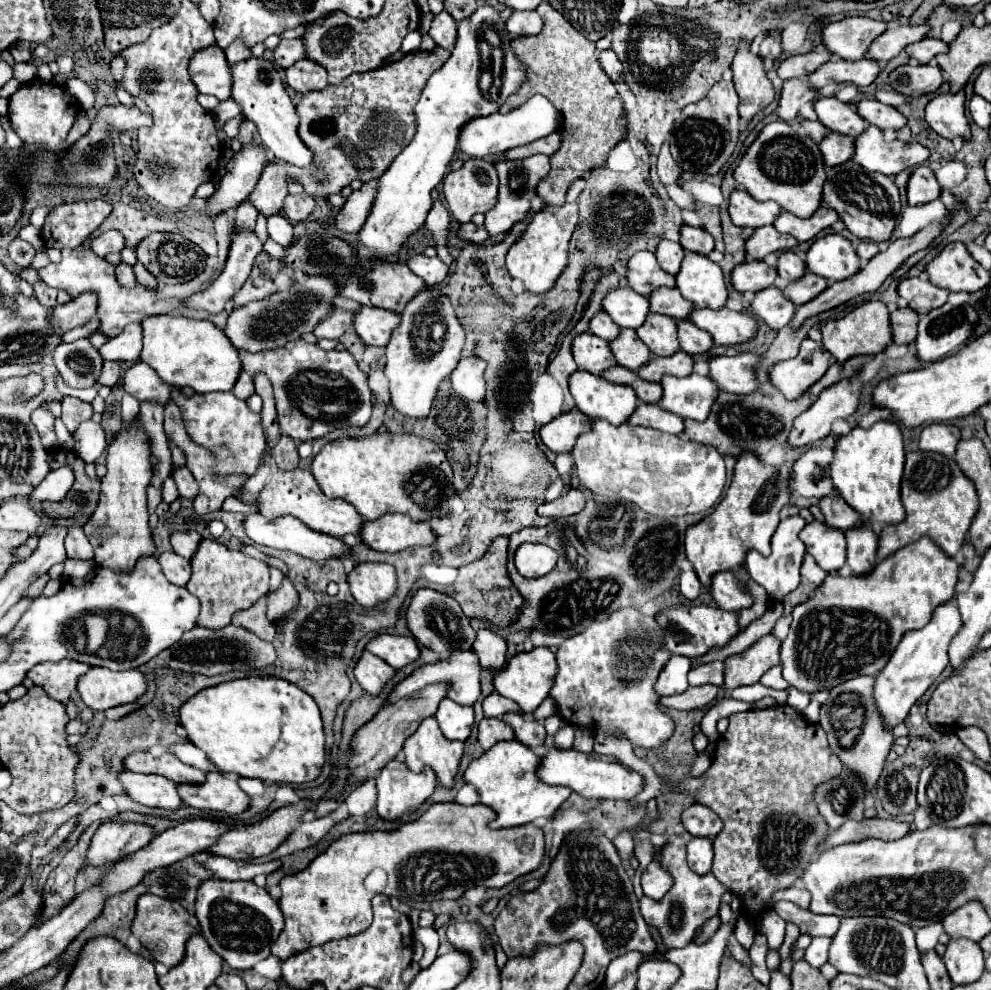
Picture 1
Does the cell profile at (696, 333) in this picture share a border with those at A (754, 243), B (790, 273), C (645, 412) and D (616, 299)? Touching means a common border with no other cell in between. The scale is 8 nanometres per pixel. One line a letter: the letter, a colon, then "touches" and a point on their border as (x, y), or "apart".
A: apart
B: apart
C: apart
D: apart

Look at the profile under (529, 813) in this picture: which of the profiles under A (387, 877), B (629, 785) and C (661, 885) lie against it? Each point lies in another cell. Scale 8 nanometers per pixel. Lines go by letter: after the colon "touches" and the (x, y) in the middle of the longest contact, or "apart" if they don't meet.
A: touches (504, 827)
B: touches (547, 782)
C: apart

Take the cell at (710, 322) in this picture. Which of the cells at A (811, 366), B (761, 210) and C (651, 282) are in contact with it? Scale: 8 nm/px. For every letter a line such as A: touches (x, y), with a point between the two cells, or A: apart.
A: apart
B: apart
C: apart

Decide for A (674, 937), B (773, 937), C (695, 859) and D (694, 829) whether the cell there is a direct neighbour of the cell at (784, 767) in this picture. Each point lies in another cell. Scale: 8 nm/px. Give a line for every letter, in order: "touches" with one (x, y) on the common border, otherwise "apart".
A: touches (719, 881)
B: touches (762, 913)
C: touches (713, 855)
D: touches (715, 813)

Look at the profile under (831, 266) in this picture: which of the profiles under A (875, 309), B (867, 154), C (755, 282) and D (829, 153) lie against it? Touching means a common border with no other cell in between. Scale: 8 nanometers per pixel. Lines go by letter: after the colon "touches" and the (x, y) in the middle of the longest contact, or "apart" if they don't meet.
A: apart
B: apart
C: apart
D: apart

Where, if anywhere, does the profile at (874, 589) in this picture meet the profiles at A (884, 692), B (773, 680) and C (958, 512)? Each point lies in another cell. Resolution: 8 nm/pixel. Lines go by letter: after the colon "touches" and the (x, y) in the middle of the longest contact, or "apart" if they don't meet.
A: touches (910, 631)
B: touches (784, 677)
C: touches (916, 541)

